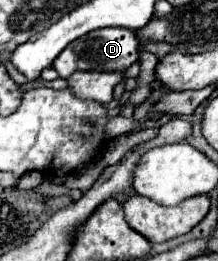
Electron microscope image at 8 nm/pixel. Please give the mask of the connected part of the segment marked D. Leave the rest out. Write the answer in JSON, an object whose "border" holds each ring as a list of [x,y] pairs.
{"border":[[[106,27],[106,29],[98,29],[92,31],[80,39],[76,39],[74,43],[70,43],[70,47],[66,47],[56,61],[52,63],[52,67],[58,71],[60,77],[70,77],[74,71],[126,71],[132,63],[138,61],[138,39],[130,29],[120,29],[120,27]]]}

